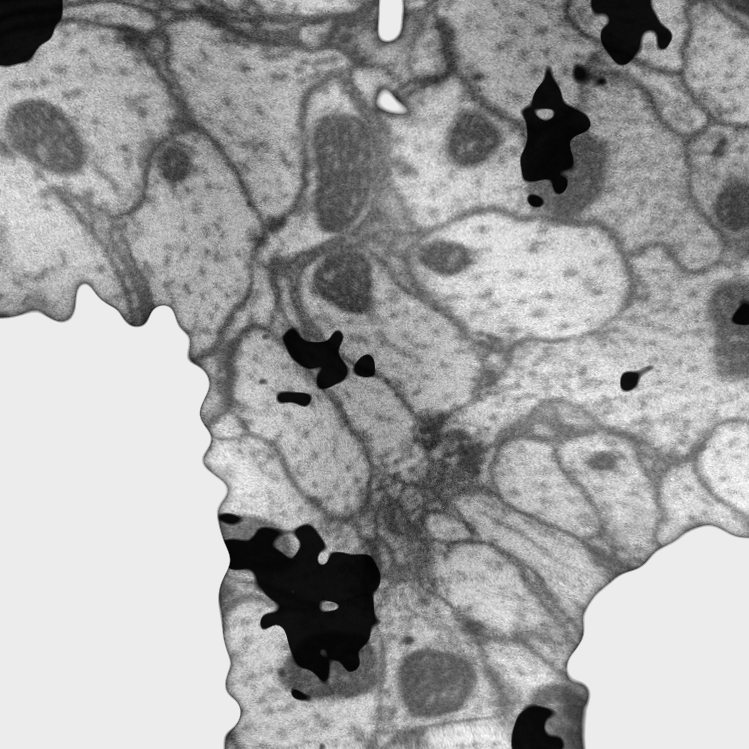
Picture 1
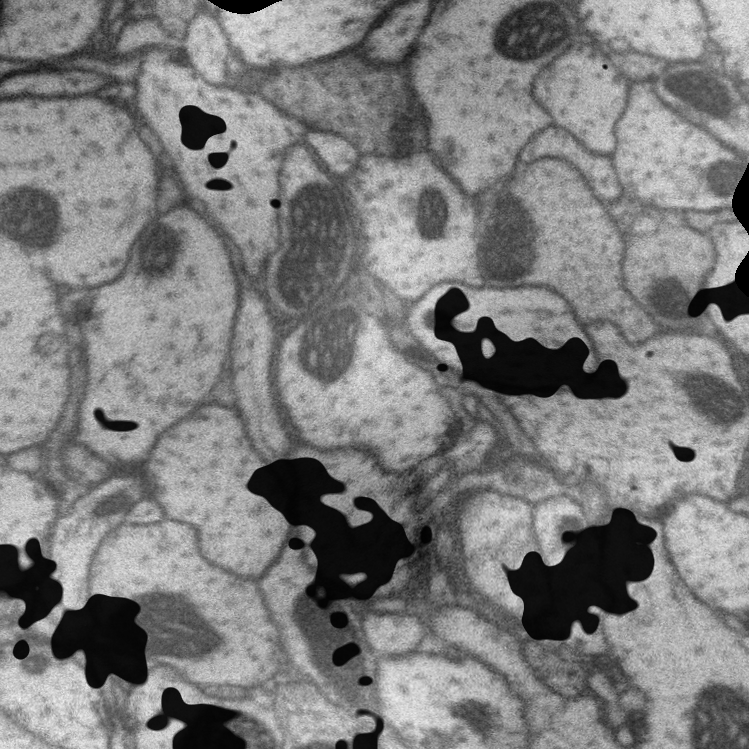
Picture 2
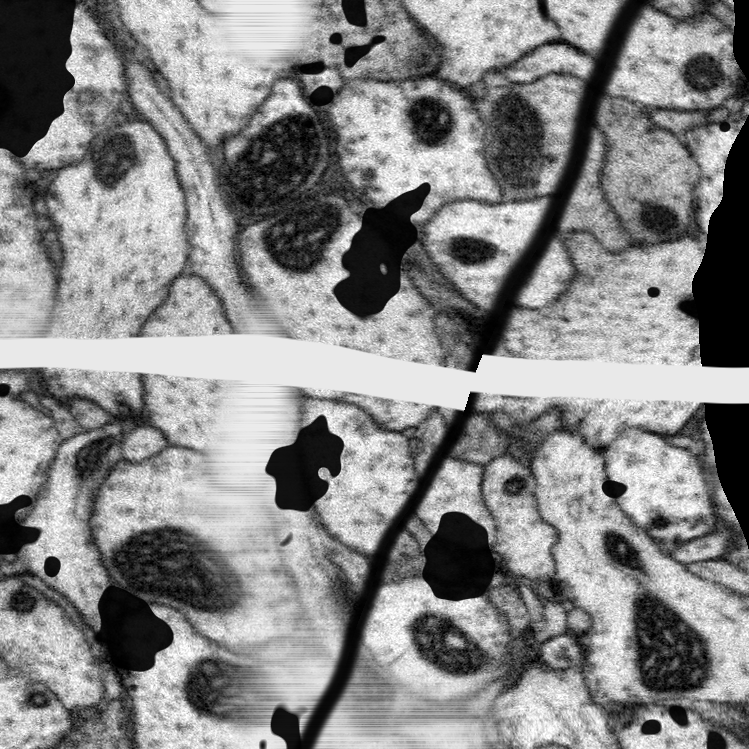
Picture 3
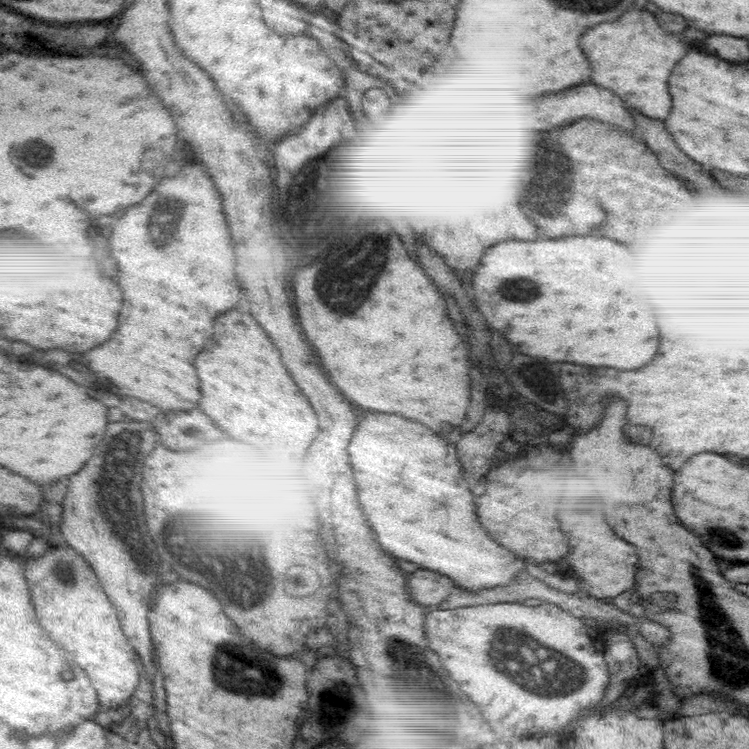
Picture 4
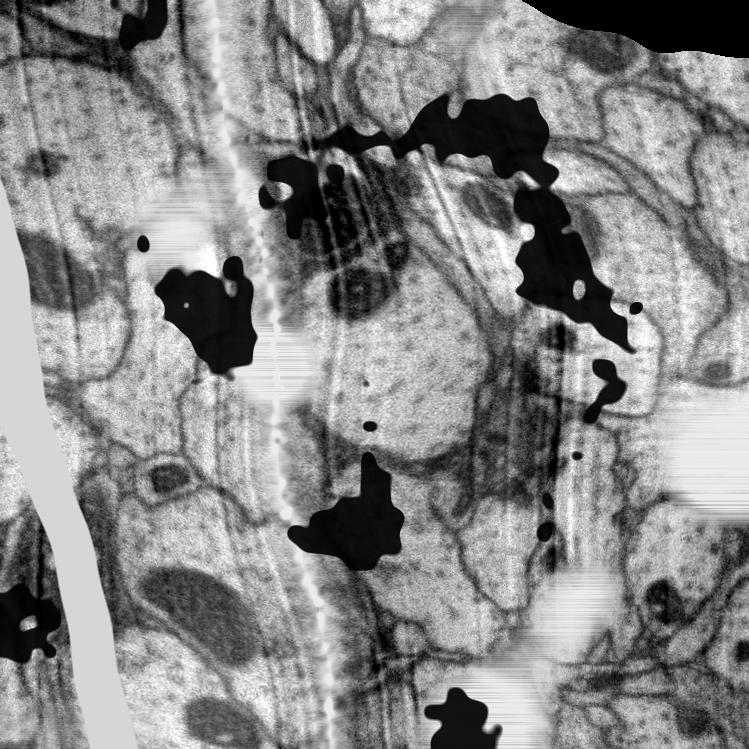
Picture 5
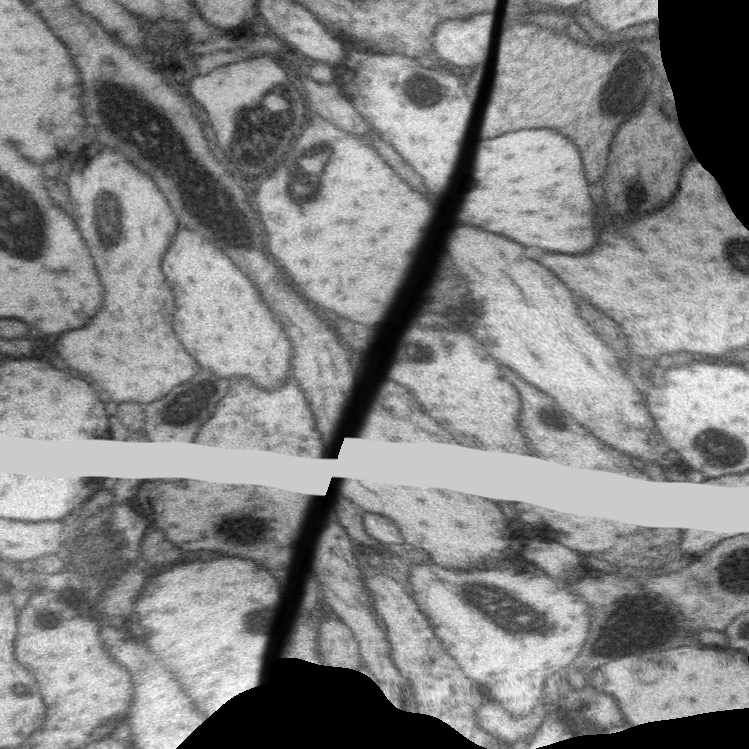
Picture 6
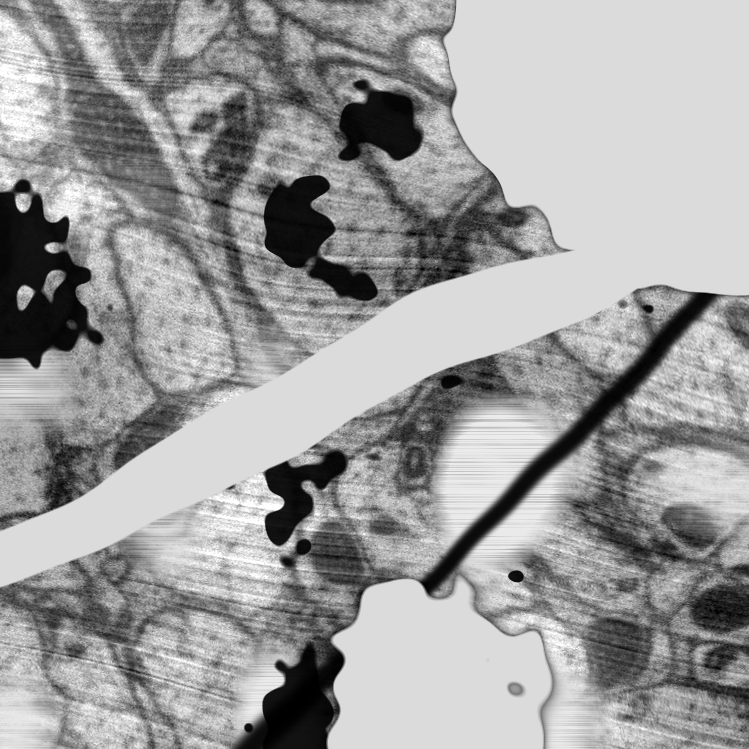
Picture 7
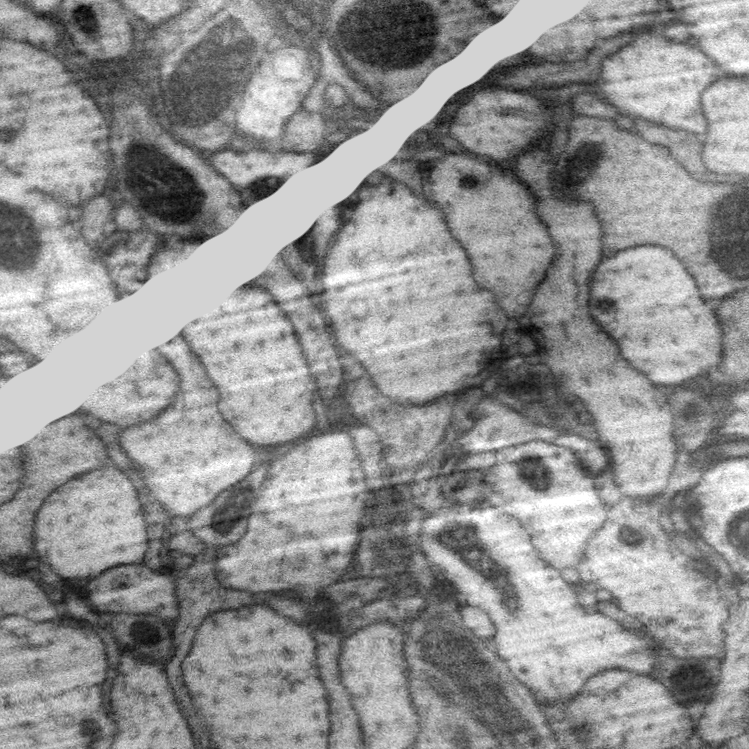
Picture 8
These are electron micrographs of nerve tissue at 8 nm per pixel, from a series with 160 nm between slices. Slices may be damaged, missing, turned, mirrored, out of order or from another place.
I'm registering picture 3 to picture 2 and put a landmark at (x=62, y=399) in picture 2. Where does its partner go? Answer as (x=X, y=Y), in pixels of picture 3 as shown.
(x=39, y=293)

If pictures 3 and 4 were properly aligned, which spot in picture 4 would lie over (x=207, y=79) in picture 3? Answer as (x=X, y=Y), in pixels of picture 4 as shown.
(x=269, y=95)

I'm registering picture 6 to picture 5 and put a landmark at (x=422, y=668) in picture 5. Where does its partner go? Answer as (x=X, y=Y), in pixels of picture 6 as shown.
(x=402, y=557)

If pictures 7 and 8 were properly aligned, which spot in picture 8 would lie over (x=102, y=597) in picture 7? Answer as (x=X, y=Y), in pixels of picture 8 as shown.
(x=155, y=613)

